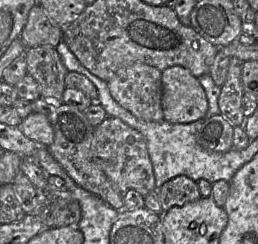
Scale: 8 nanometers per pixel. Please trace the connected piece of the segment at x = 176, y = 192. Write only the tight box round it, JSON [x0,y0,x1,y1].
[158,175,202,212]

